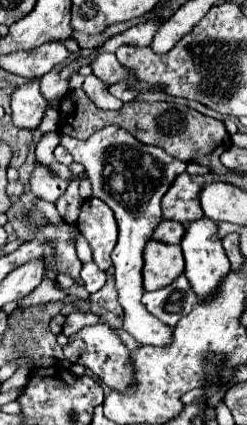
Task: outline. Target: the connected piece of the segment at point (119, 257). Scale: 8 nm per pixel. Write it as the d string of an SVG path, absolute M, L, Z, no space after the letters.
M115 125L95 131L85 141L61 135L61 145L73 155L77 163L85 167L85 175L93 185L93 195L105 201L115 213L119 225L119 241L113 249L113 267L119 303L125 311L123 329L143 345L167 345L167 341L171 341L173 327L157 321L151 313L147 313L147 309L141 303L141 295L145 291L141 279L143 247L151 239L155 225L161 221L161 197L167 193L175 177L185 171L187 163L169 157L161 147L135 141L131 133Z

